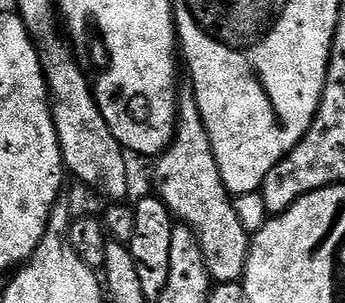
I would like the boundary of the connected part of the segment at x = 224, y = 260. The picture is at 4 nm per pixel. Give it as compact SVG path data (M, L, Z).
M184 85L179 88L178 102L176 105L176 136L172 138L172 144L170 144L162 154L155 156L154 163L156 163L156 168L153 169L152 175L156 178L156 188L154 188L155 194L167 207L170 208L170 210L172 210L173 216L175 216L183 226L192 228L193 233L196 235L198 245L200 246L200 252L204 258L204 264L208 269L208 274L212 276L216 283L234 283L243 280L246 261L248 260L250 233L244 228L242 221L238 221L238 213L236 212L236 205L233 196L228 194L226 185L222 181L222 173L218 173L218 161L214 157L214 149L210 145L210 133L206 133L206 125L202 121L202 113L198 109L196 94L190 85Z

